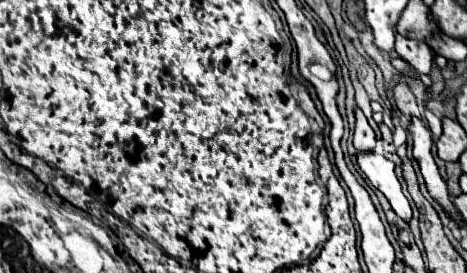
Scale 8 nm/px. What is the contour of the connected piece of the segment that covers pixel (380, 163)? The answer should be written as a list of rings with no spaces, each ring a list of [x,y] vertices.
[[[370,151],[370,153],[364,153],[364,155],[356,153],[356,157],[358,157],[358,165],[360,165],[362,173],[368,177],[370,185],[386,195],[392,209],[404,221],[410,221],[412,209],[410,209],[410,203],[404,197],[400,181],[398,181],[398,177],[394,173],[394,163],[390,159],[386,159],[384,155],[376,153],[376,151]]]

